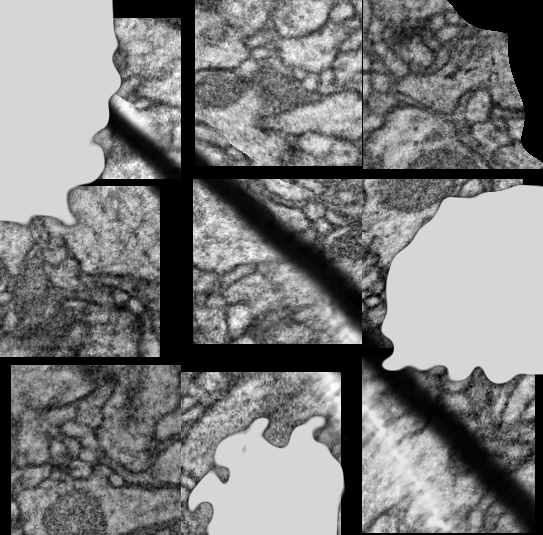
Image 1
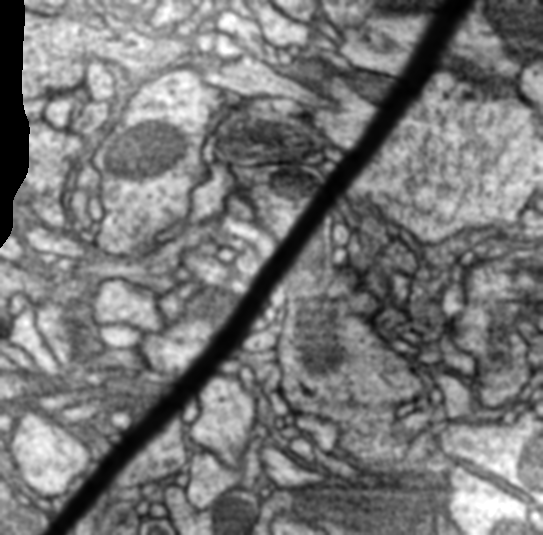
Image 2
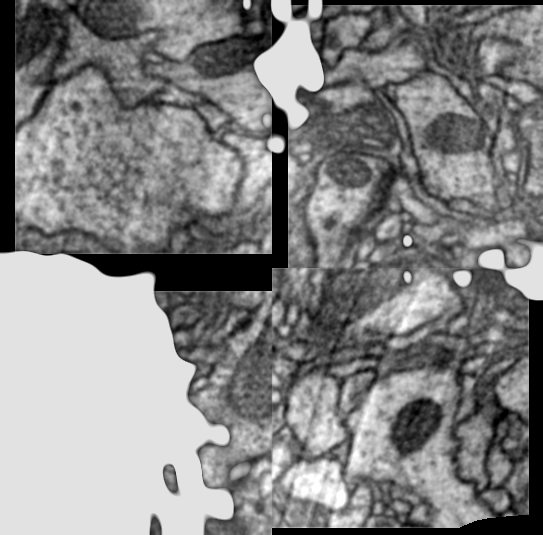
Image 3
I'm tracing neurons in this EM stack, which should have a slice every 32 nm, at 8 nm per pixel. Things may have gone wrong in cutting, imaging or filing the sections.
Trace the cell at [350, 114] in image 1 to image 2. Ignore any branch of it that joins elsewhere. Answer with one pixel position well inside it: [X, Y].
[250, 78]

